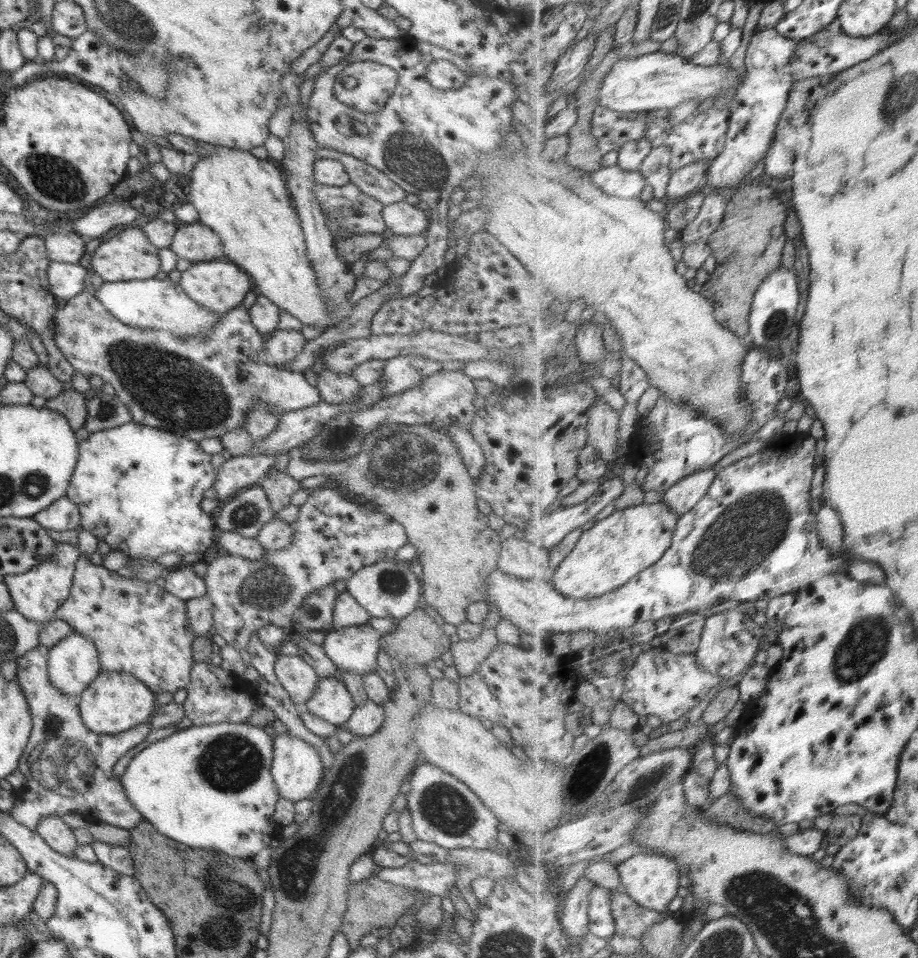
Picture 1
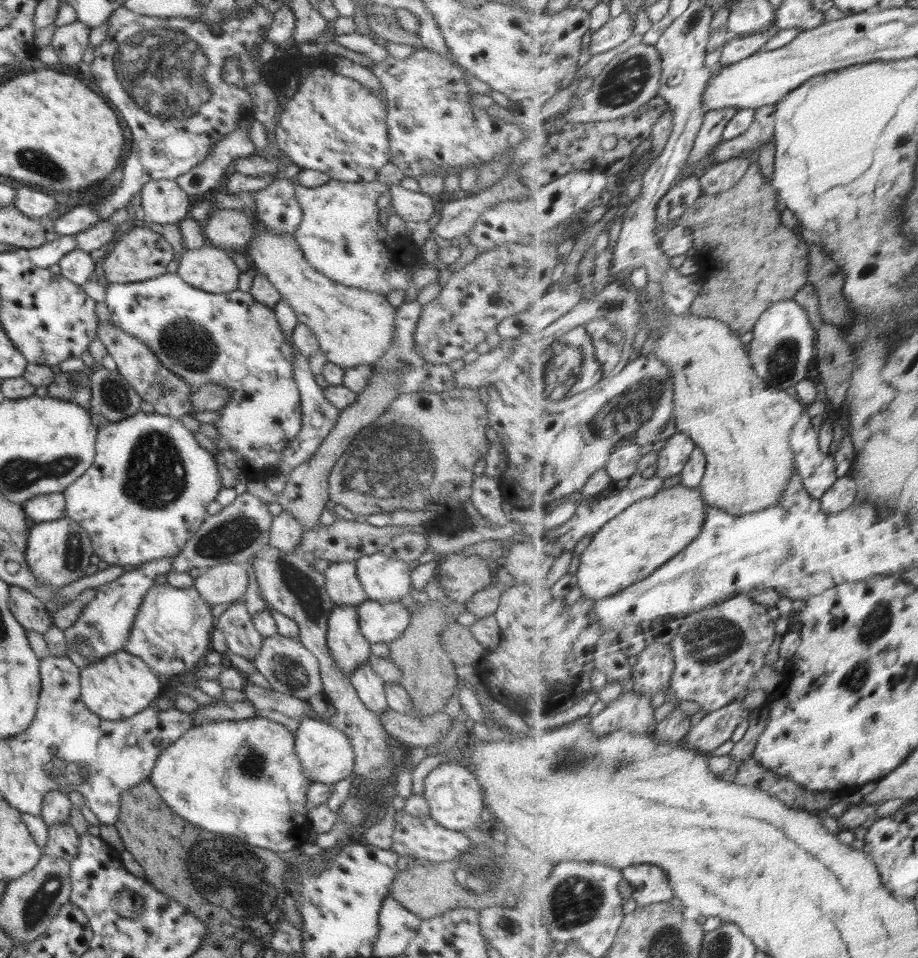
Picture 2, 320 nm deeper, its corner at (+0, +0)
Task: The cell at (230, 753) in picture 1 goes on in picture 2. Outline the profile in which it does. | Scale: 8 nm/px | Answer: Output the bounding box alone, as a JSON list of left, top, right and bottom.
[148,716,313,853]

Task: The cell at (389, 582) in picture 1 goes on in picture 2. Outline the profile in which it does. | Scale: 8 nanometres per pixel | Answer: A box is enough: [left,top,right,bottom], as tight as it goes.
[355,551,412,602]

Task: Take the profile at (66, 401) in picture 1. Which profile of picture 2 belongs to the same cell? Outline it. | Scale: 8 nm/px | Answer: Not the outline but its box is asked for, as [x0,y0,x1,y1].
[47,371,90,411]

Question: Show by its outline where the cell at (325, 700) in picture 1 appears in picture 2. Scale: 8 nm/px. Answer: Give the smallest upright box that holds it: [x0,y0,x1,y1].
[327,605,371,677]

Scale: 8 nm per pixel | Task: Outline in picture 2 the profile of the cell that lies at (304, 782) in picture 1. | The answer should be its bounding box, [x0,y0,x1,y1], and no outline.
[295,718,355,785]

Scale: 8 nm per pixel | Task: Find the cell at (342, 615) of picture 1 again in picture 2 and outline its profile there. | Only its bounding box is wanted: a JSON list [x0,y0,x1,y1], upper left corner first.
[324,561,367,606]

